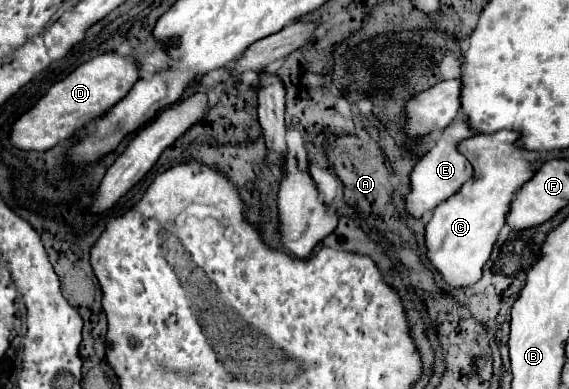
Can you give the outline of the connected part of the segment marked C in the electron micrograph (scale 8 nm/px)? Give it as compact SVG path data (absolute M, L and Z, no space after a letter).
M500 130L496 134L470 136L458 142L458 150L474 166L474 176L464 184L464 188L460 188L458 196L436 206L424 232L426 258L450 290L468 288L482 278L482 268L504 226L504 216L508 214L512 196L534 172L534 164L526 160L524 150L514 146L516 138L516 132Z

